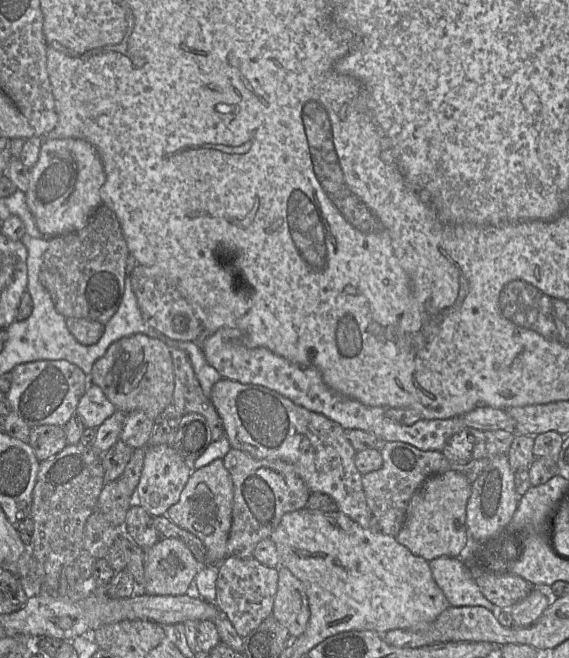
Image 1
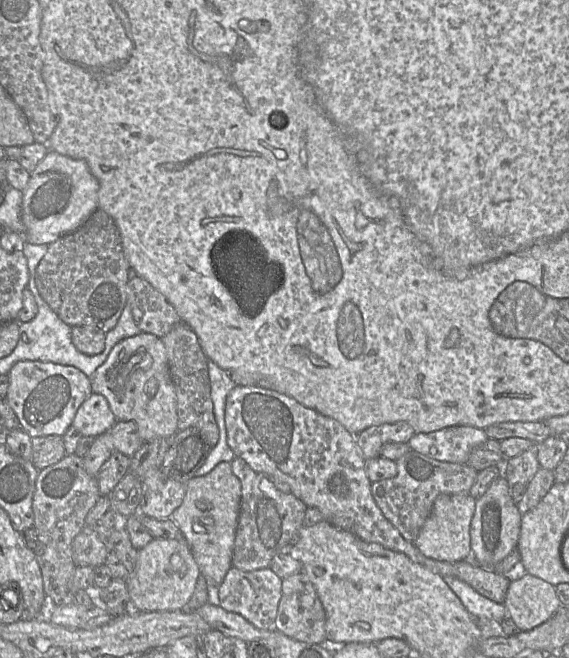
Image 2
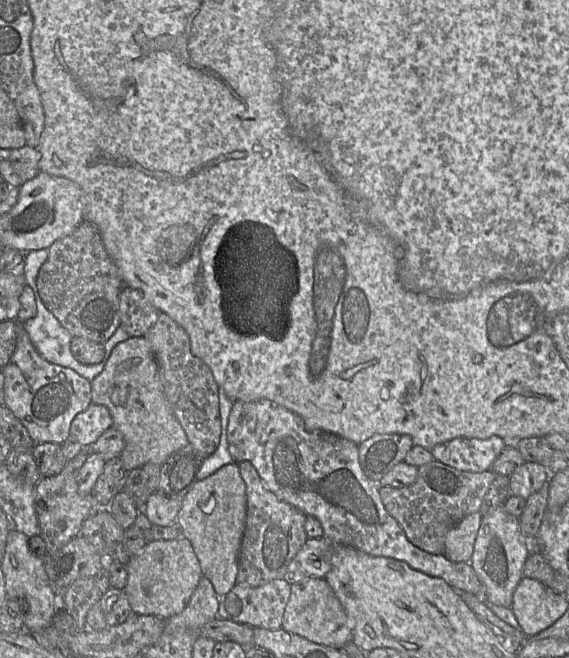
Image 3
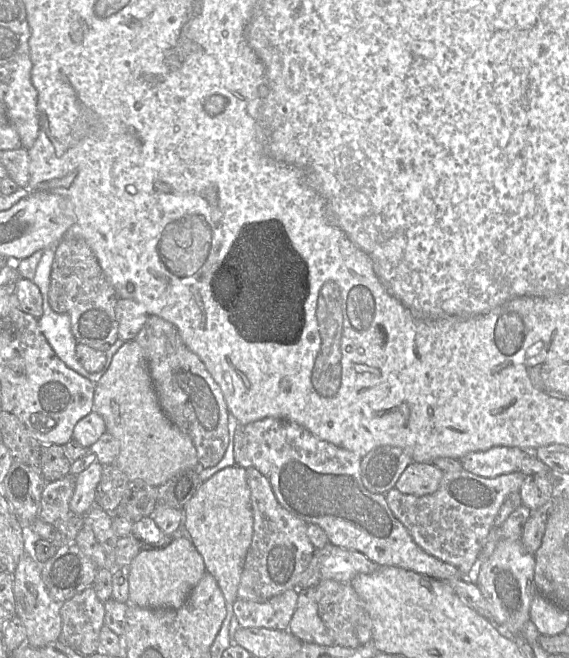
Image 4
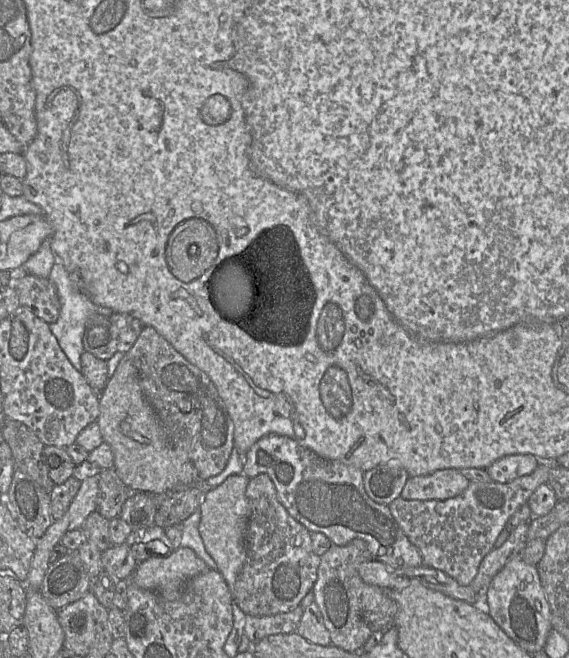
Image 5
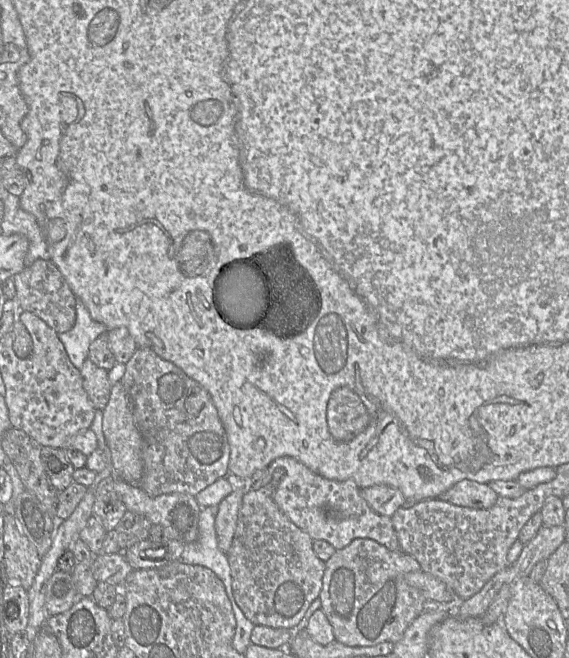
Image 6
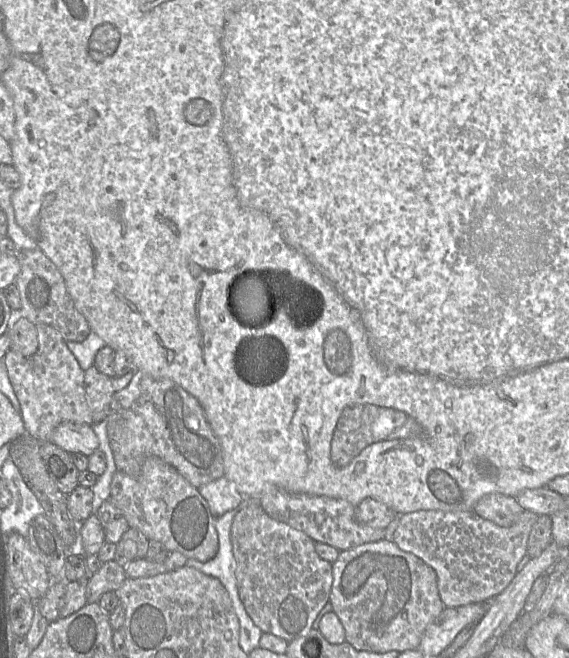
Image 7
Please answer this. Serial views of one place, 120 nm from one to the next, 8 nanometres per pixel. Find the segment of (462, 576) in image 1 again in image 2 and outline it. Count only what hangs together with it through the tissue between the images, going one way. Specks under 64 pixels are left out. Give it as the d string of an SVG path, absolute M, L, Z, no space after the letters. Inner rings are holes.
M445 576L443 579L472 617L486 618L497 622L501 622L505 617L510 617L503 603L496 603L482 596L470 585L456 577Z

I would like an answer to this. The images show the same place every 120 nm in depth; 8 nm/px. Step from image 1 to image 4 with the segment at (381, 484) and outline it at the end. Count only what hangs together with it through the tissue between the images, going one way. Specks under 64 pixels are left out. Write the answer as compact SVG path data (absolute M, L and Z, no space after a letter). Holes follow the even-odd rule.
M465 469L443 471L438 489L428 495L403 494L393 488L385 494L394 516L405 526L414 542L428 554L456 566L473 581L476 561L506 498L519 489L526 477L521 472L486 478Z

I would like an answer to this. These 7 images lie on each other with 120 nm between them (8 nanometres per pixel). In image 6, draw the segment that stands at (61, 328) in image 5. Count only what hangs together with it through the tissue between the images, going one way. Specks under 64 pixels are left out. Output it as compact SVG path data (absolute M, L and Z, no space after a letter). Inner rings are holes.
M75 297L75 300L75 324L68 332L59 333L58 337L64 345L70 362L80 370L88 358L90 344L108 329L91 317L78 297Z

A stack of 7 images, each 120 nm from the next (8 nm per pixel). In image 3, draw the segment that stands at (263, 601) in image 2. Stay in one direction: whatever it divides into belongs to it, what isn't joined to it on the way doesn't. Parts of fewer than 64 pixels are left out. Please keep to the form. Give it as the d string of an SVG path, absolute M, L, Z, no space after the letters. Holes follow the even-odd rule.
M284 579L258 587L236 583L224 596L224 606L231 621L253 628L279 630L290 593L291 585Z

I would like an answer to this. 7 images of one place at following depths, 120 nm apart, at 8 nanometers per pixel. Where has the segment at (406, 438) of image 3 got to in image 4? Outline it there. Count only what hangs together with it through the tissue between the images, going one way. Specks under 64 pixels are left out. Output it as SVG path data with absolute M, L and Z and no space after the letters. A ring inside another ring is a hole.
M379 446L361 457L361 480L372 493L385 495L395 488L404 470L412 463L406 450L397 446Z

